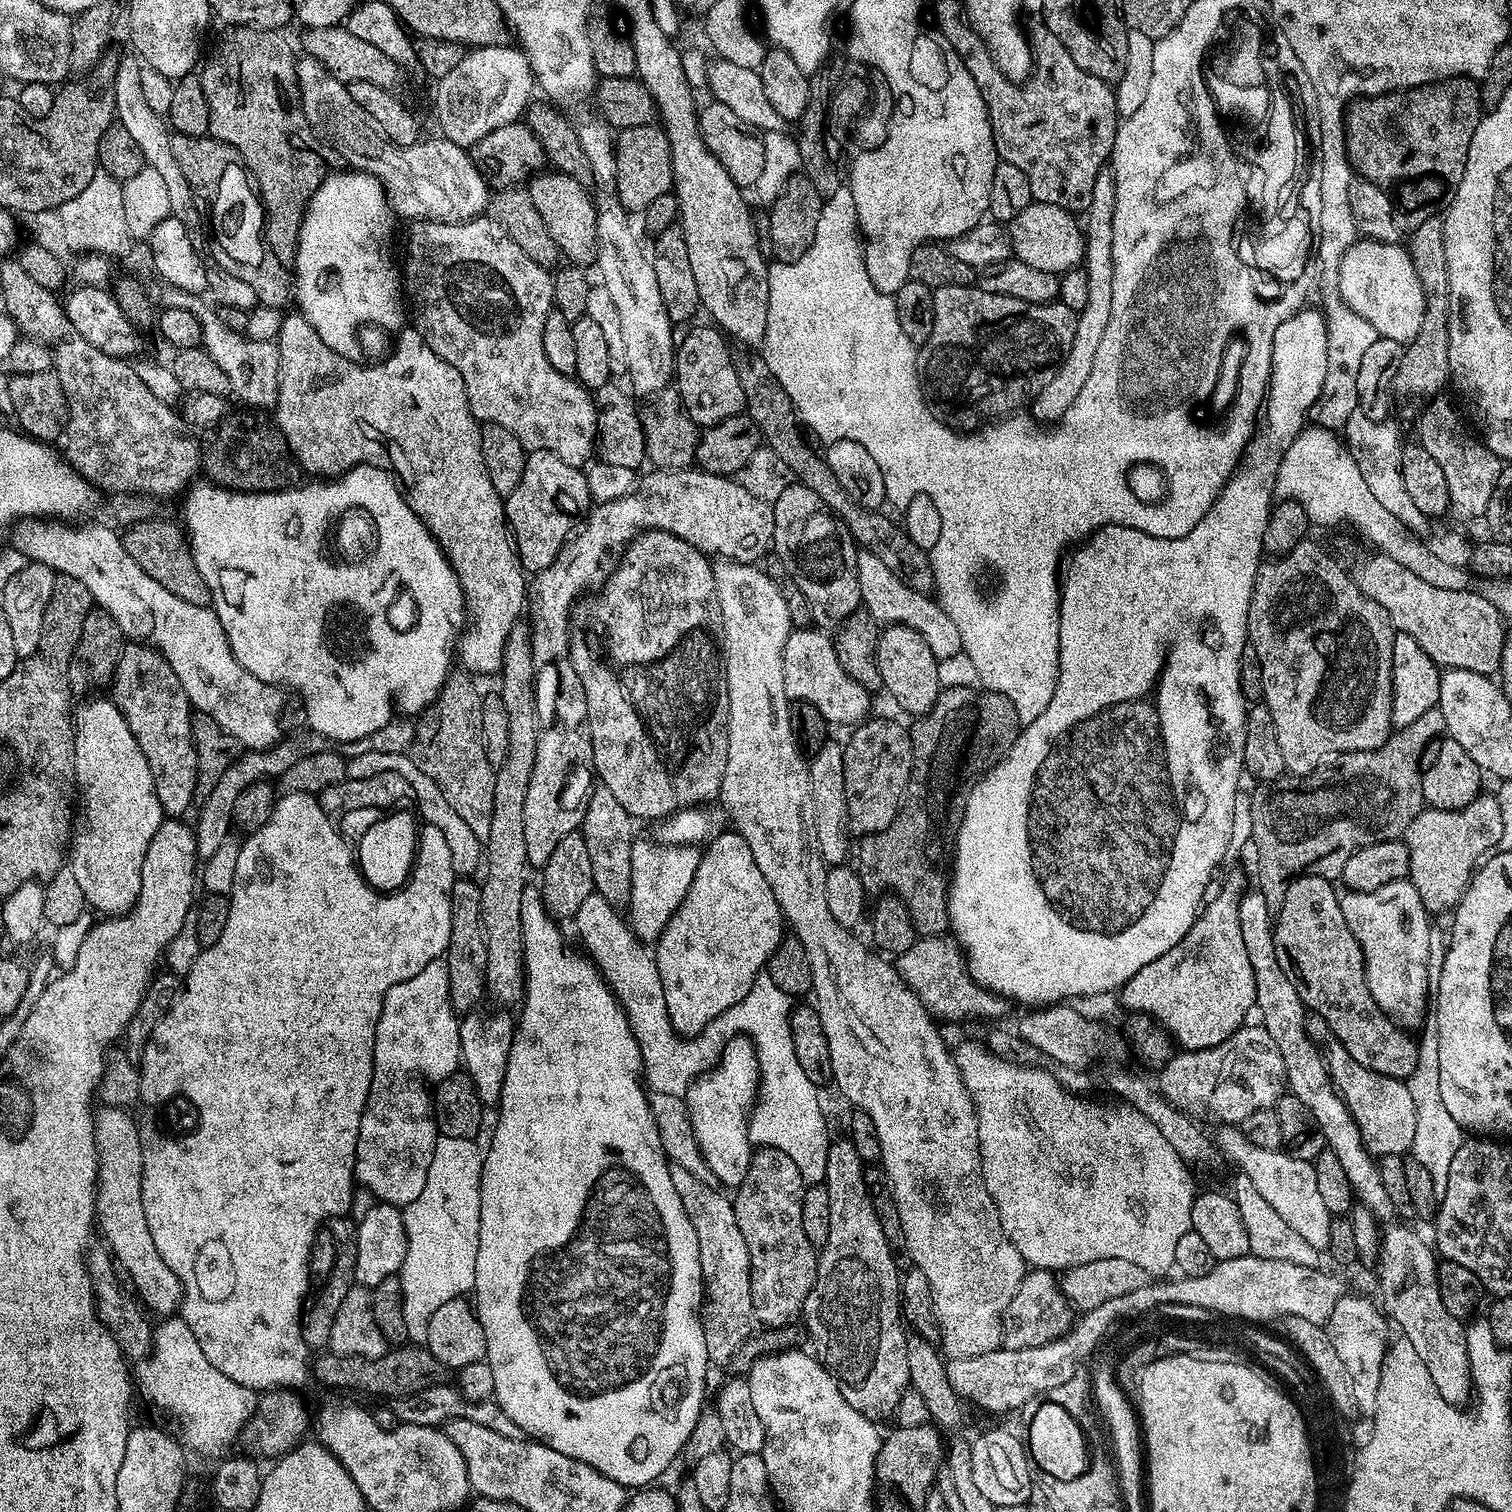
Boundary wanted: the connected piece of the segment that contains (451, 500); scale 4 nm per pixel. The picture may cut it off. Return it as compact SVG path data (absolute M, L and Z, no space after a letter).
M293 314L293 316L286 317L280 324L280 337L278 337L280 385L278 386L274 419L276 425L280 427L280 433L286 438L288 449L292 451L292 459L307 475L308 472L312 475L309 477L335 478L349 472L355 464L369 464L387 472L396 481L396 486L410 506L410 510L414 510L414 514L418 514L418 518L422 518L422 522L430 530L430 534L444 552L444 557L456 571L456 577L464 595L464 611L466 613L466 627L458 640L459 663L460 660L464 663L462 668L465 673L475 674L477 677L479 677L478 675L488 676L491 672L493 675L499 673L502 666L502 654L506 650L506 638L512 627L521 619L526 608L526 573L520 566L520 558L516 555L516 546L512 543L510 529L504 514L504 500L494 490L494 486L490 482L490 474L486 474L486 462L482 462L480 424L474 418L474 414L468 405L466 386L462 382L462 374L458 374L458 370L454 366L450 366L450 362L446 362L442 358L438 358L438 354L434 354L434 350L426 342L426 338L422 338L422 334L415 326L401 328L395 340L394 351L387 358L381 359L379 362L355 364L350 362L350 358L342 358L342 354L330 350L330 346L326 346L326 342L322 342L322 338L318 338L314 326L310 326L310 322L306 322L304 316Z

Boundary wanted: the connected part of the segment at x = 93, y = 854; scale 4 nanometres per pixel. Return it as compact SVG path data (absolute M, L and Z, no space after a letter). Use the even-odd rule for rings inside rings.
M111 699L88 700L77 712L75 709L74 731L78 823L70 837L70 866L74 870L74 878L78 878L78 886L82 886L85 905L109 917L119 916L136 905L142 886L142 862L146 858L146 850L154 830L158 830L166 817L154 790L154 774L146 762L146 754L142 754L134 734L130 734L130 726L126 726L126 718Z

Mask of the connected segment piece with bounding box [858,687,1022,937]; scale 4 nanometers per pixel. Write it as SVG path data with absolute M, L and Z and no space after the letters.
M945 687L930 711L911 725L912 773L900 812L886 830L859 841L858 871L865 889L872 893L892 888L891 895L908 907L921 937L949 931L946 865L966 802L980 777L1008 755L1022 727L1010 698L976 688Z

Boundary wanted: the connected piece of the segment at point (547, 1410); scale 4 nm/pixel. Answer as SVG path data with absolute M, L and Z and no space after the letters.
M525 883L520 903L524 923L524 998L519 1005L520 1021L515 1021L504 1067L498 1105L500 1117L496 1120L488 1148L486 1144L480 1175L480 1241L474 1309L485 1331L486 1359L494 1374L494 1399L498 1406L502 1406L510 1422L521 1428L525 1437L550 1446L550 1450L558 1450L558 1454L566 1454L566 1458L586 1462L586 1466L606 1474L606 1478L618 1482L625 1490L639 1490L655 1485L659 1481L656 1479L671 1469L672 1463L681 1455L680 1451L687 1446L704 1408L704 1379L710 1365L700 1321L704 1279L698 1254L698 1234L694 1234L682 1198L678 1198L678 1190L674 1190L674 1182L670 1179L670 1161L662 1150L662 1138L658 1134L648 1092L642 1083L638 1042L630 1030L624 1007L595 963L587 955L579 956L574 949L564 945L564 936L556 929L557 921L542 906L537 885Z

